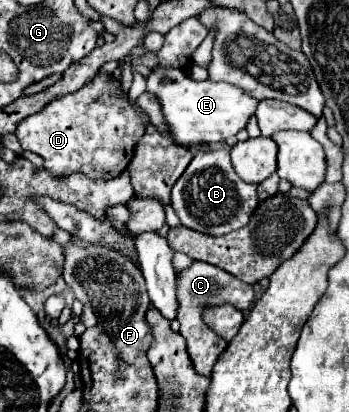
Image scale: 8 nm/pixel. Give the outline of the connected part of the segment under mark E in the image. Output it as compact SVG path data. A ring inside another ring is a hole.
M158 66L152 68L152 72L146 76L146 92L156 96L162 108L162 116L168 128L170 138L184 148L190 148L192 144L210 144L210 142L222 142L230 136L234 136L238 130L242 130L248 122L248 118L254 114L258 100L250 98L240 90L238 86L232 86L228 82L196 82L188 78L180 68L170 66Z

